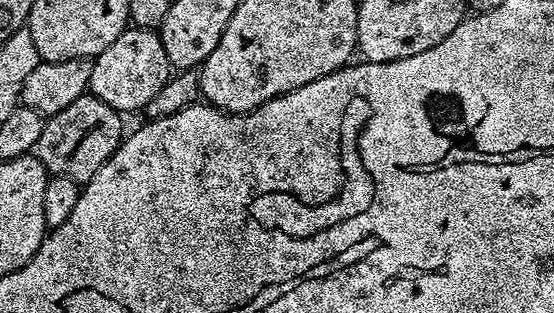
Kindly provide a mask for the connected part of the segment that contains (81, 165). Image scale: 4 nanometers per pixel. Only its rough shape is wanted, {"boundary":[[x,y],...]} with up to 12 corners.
{"boundary":[[88,92],[50,115],[33,151],[48,175],[86,184],[125,137]]}

